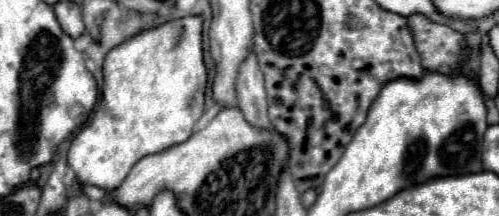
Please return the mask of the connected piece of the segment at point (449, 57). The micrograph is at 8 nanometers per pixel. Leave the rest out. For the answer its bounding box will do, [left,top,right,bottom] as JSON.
[409,16,463,72]

